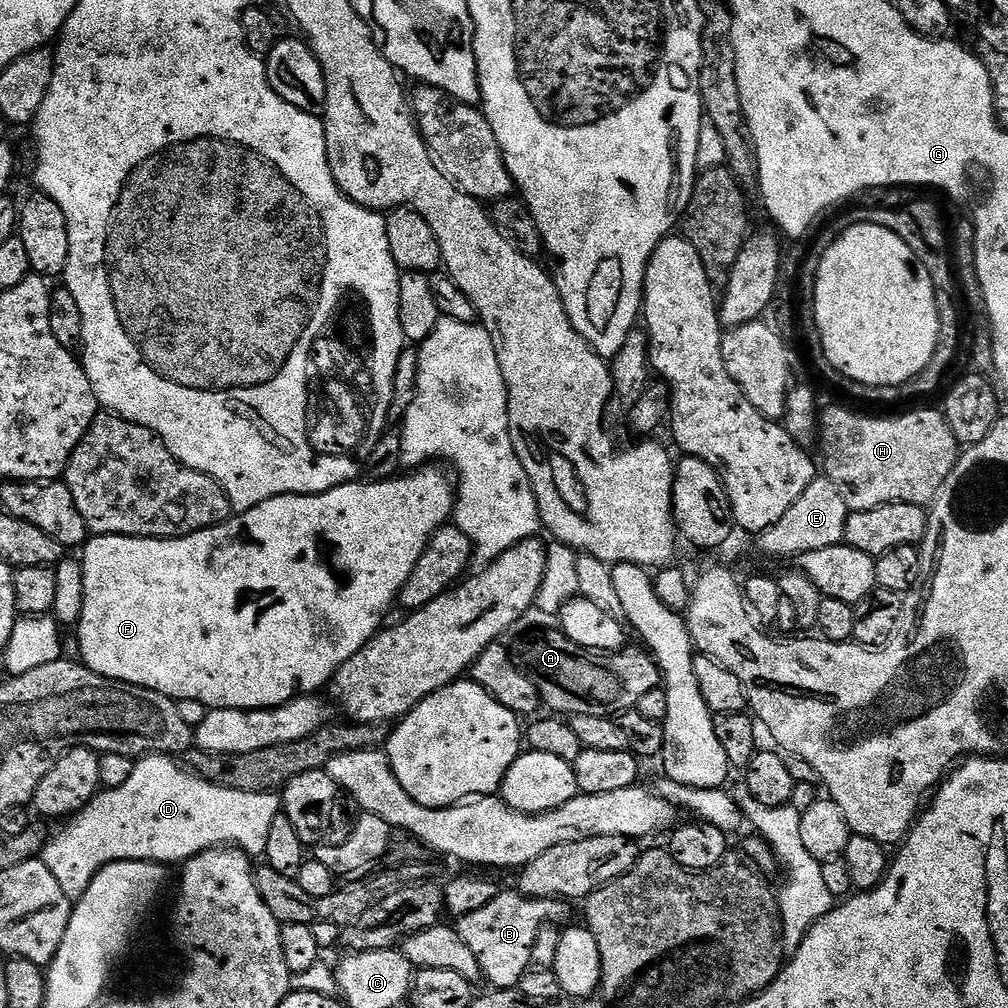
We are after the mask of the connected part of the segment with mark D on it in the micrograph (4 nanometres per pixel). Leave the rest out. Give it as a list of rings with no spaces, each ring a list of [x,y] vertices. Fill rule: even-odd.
[[[141,756],[135,761],[133,774],[126,784],[117,788],[104,788],[97,792],[90,803],[67,821],[61,832],[53,831],[44,846],[42,859],[50,874],[58,878],[62,894],[72,901],[82,898],[90,882],[107,864],[123,860],[153,860],[156,864],[171,866],[187,862],[192,856],[207,848],[235,846],[244,849],[253,858],[263,857],[270,826],[282,811],[282,800],[277,793],[250,794],[242,790],[230,790],[226,786],[203,780],[187,767],[176,765],[171,756]]]

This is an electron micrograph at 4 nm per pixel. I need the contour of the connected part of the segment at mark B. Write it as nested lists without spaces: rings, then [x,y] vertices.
[[[504,890],[494,898],[494,902],[482,906],[482,910],[459,917],[458,931],[462,942],[466,942],[474,958],[478,958],[483,979],[489,980],[493,989],[516,988],[533,967],[532,951],[538,934],[553,922],[560,922],[556,920],[566,919],[567,907],[569,905],[560,898],[543,900],[524,896],[518,890]]]

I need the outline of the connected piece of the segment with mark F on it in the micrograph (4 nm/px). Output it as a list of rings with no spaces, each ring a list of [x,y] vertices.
[[[421,466],[411,474],[400,474],[388,480],[372,480],[367,482],[368,484],[360,484],[361,482],[338,484],[334,490],[323,492],[317,496],[279,496],[278,498],[270,498],[250,510],[233,515],[231,518],[223,520],[220,524],[215,524],[213,528],[207,528],[189,536],[178,536],[170,540],[153,540],[143,536],[93,535],[82,548],[82,553],[84,552],[82,563],[84,566],[84,581],[86,582],[86,598],[82,606],[78,631],[80,631],[80,652],[84,655],[82,657],[83,663],[91,672],[96,672],[99,676],[105,676],[107,680],[121,680],[127,684],[137,684],[143,688],[154,690],[163,696],[169,696],[171,700],[177,702],[182,700],[202,702],[209,710],[213,708],[277,708],[286,702],[296,699],[297,696],[319,693],[319,688],[327,680],[329,683],[335,677],[337,670],[346,662],[350,662],[350,658],[354,658],[354,654],[358,654],[358,650],[362,650],[362,646],[366,646],[366,642],[373,640],[376,637],[376,633],[385,627],[384,615],[391,610],[392,604],[394,608],[394,605],[399,601],[400,592],[406,586],[410,574],[414,574],[414,570],[418,566],[418,560],[424,556],[424,552],[427,550],[433,536],[435,536],[438,529],[444,527],[445,524],[453,519],[456,511],[457,489],[454,487],[449,473],[443,467],[440,467],[441,469],[436,467],[440,466]]]

